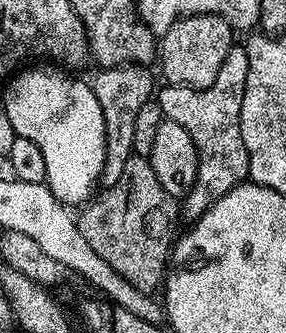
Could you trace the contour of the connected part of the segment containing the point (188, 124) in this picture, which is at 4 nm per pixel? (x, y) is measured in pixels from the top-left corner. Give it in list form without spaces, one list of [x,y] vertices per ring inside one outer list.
[[[242,44],[231,46],[228,56],[224,56],[224,64],[220,68],[220,76],[208,88],[193,90],[183,86],[163,85],[157,91],[156,101],[163,115],[170,118],[188,136],[192,136],[192,144],[196,144],[198,153],[198,171],[196,184],[186,193],[180,210],[187,219],[193,220],[201,216],[216,200],[223,198],[232,188],[250,177],[248,164],[248,148],[244,148],[244,136],[240,136],[240,108],[246,91],[248,76],[248,56]]]

